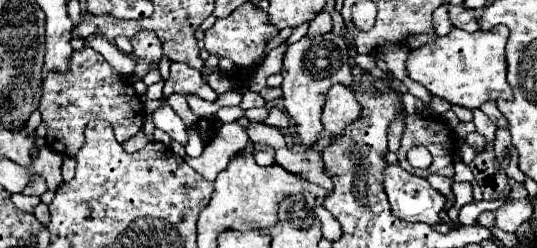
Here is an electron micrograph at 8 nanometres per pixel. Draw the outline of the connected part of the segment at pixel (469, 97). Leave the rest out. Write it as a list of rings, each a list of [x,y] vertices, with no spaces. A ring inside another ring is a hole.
[[[499,25],[491,31],[477,29],[475,33],[467,33],[463,29],[451,29],[445,37],[435,37],[433,41],[425,43],[419,49],[413,49],[407,59],[407,71],[409,77],[417,83],[421,83],[431,95],[439,95],[447,99],[449,103],[475,109],[481,107],[485,101],[497,101],[497,99],[511,99],[511,87],[507,83],[507,61],[505,61],[505,45],[509,39],[509,29]]]

